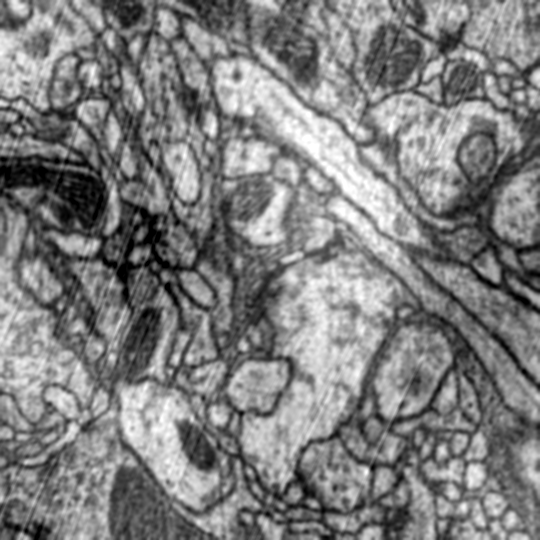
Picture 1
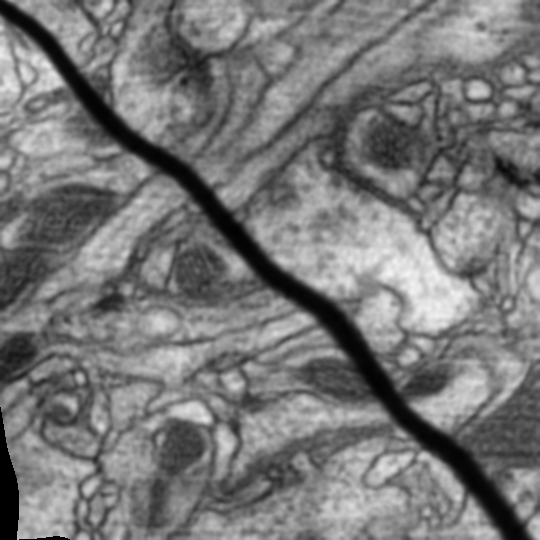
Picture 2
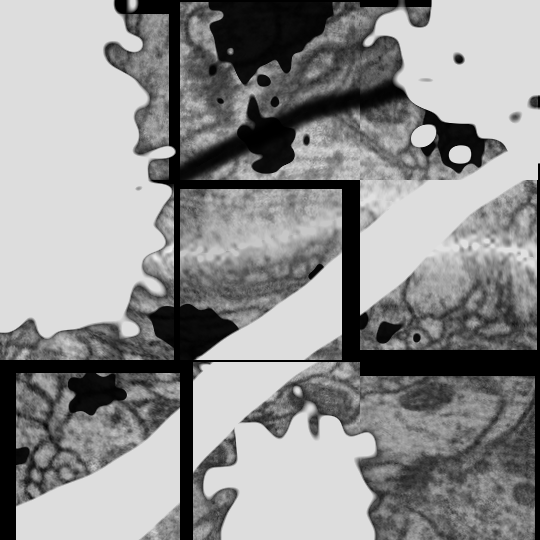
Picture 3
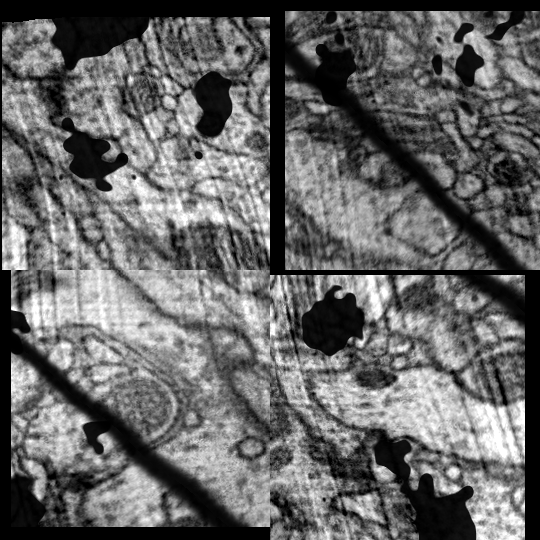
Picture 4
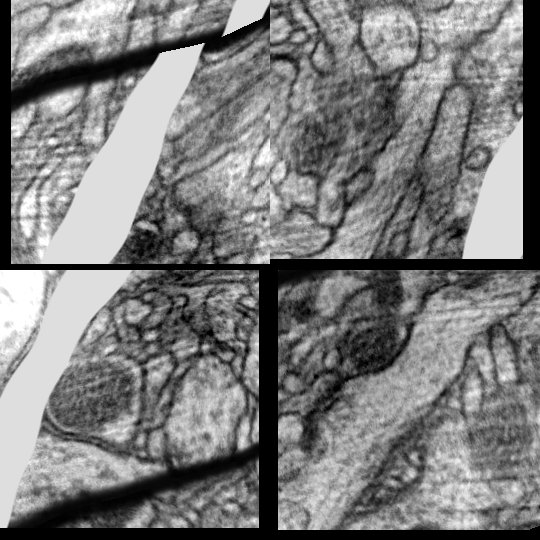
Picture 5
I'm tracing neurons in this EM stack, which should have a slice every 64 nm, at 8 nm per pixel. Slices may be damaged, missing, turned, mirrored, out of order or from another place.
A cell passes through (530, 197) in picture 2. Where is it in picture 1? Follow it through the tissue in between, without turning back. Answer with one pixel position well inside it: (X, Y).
(370, 536)

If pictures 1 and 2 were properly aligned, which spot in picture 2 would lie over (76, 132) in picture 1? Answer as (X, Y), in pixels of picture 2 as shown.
(122, 438)

